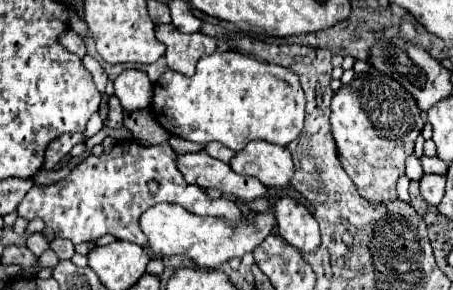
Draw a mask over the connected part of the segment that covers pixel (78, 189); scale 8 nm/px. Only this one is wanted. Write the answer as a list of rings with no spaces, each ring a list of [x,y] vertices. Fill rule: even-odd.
[[[117,141],[99,157],[89,155],[65,179],[47,187],[33,185],[19,203],[17,215],[25,221],[31,221],[35,217],[43,219],[45,227],[41,233],[47,241],[61,237],[77,245],[109,233],[117,239],[147,247],[147,237],[139,227],[139,217],[157,203],[175,203],[195,215],[225,217],[229,223],[237,223],[241,217],[237,203],[223,197],[209,199],[201,187],[189,185],[183,179],[183,175],[175,167],[175,151],[169,143],[145,147],[137,141]],[[149,181],[159,183],[159,189],[153,191],[153,203],[147,203],[151,197]]]

